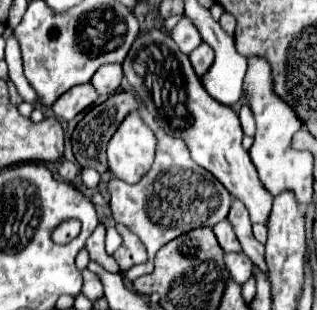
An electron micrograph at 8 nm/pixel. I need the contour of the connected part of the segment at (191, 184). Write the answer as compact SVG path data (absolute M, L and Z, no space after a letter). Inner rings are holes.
M144 105L138 111L158 139L154 165L136 185L128 185L120 179L108 181L114 221L126 225L132 233L136 233L148 249L146 263L134 265L130 271L122 271L122 277L126 281L134 281L140 275L152 273L154 257L162 245L166 245L168 241L172 241L178 235L188 233L196 227L214 227L218 221L226 219L228 209L230 209L230 205L228 205L230 193L224 189L224 185L214 175L210 175L206 169L200 169L200 165L196 165L192 161L186 143L182 139L166 135L158 127L154 117L146 111Z

